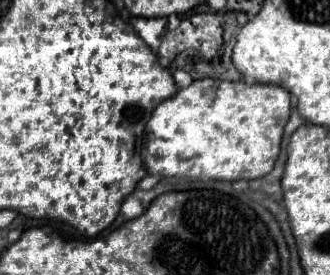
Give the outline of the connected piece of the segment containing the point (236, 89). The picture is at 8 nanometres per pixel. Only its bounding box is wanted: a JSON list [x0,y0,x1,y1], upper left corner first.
[141,79,291,181]

